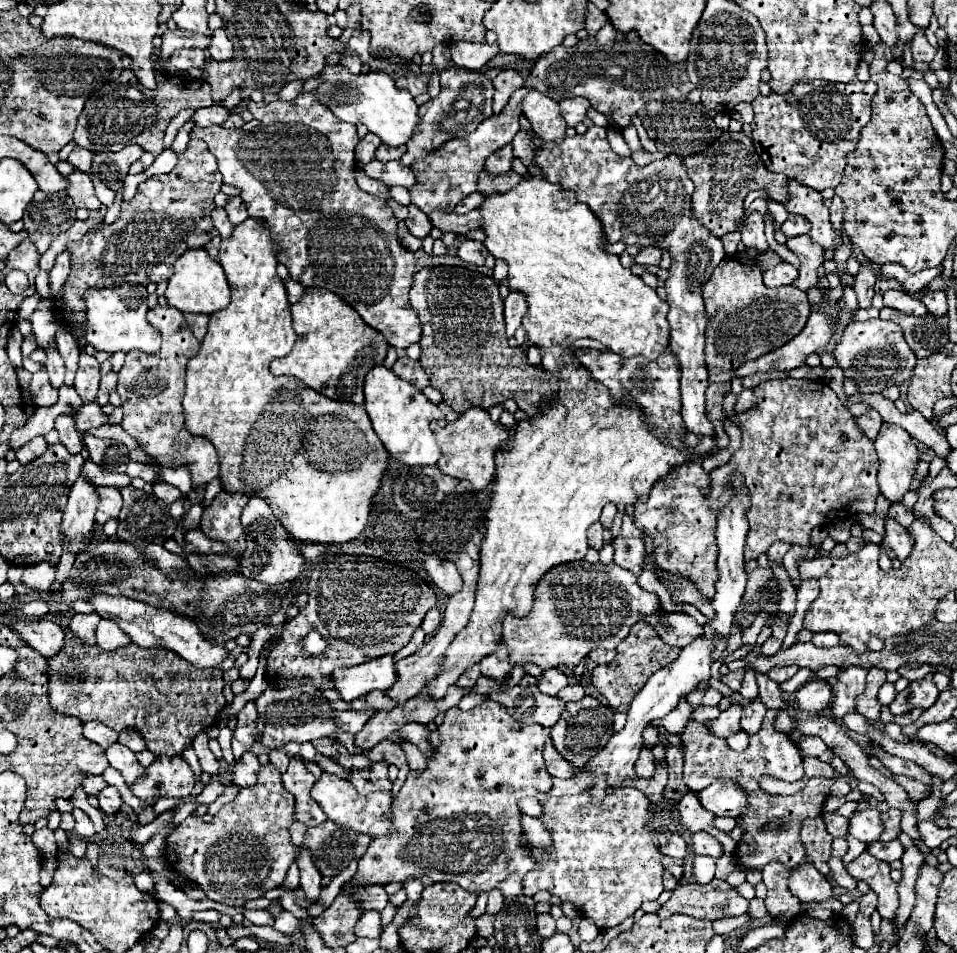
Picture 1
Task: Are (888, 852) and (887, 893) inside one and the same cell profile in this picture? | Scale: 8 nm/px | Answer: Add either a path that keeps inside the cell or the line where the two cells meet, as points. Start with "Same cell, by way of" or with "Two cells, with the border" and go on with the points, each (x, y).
Two cells, with the border (867, 850), (871, 855), (873, 855), (873, 857), (876, 857), (878, 860), (884, 861), (885, 863), (889, 864)

